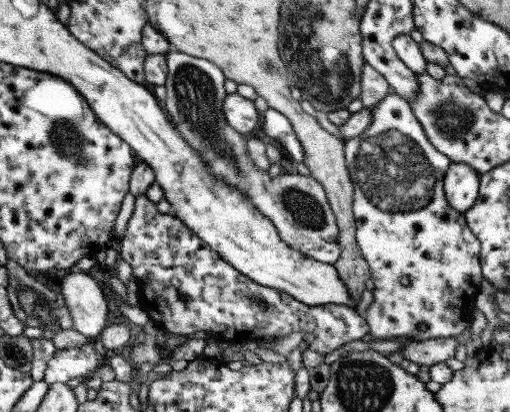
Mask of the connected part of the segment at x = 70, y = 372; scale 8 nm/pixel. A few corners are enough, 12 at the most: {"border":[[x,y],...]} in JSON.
{"border":[[89,343],[59,348],[48,360],[47,384],[88,379],[104,363]]}

